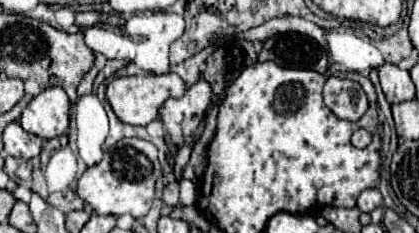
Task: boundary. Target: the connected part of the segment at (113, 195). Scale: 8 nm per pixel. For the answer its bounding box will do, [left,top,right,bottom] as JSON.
[77,139,161,217]

